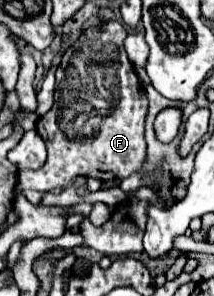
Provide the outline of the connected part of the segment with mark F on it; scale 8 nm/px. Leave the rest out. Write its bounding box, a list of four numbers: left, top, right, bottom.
[18,21,148,191]

